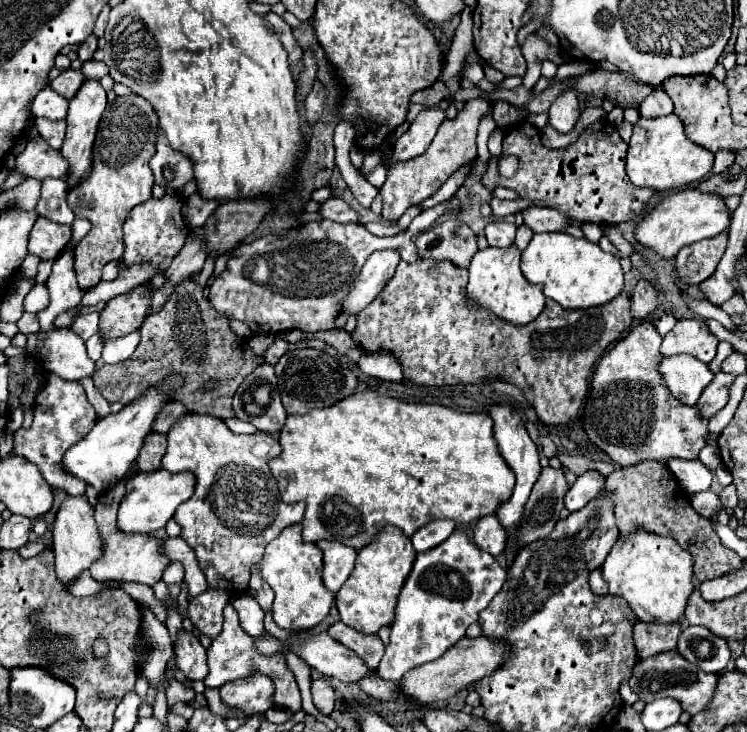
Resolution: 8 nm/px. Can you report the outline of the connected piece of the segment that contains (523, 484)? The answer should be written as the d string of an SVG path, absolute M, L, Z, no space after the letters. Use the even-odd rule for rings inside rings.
M508 402L494 404L494 406L490 406L488 416L494 420L494 436L496 436L496 442L498 442L498 450L500 450L500 454L502 454L502 458L506 460L506 464L508 464L508 466L514 470L514 474L516 474L514 492L512 492L512 496L510 496L508 502L500 504L498 514L496 514L498 520L504 524L506 532L512 534L512 528L516 528L516 524L520 522L520 516L522 516L522 512L524 512L524 504L526 504L526 500L528 500L528 496L530 496L530 490L532 490L532 486L534 486L534 482L538 480L538 474L540 474L538 448L536 448L536 444L532 442L532 438L528 436L526 426L524 426L524 420L520 418L518 410L516 410L512 404L508 404Z

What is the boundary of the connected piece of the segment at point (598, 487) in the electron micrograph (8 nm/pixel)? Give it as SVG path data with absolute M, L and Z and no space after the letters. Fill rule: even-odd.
M588 470L586 474L578 476L574 486L568 490L568 494L564 498L566 508L570 512L584 508L590 500L594 500L604 490L604 482L606 482L606 476L602 476L596 470Z

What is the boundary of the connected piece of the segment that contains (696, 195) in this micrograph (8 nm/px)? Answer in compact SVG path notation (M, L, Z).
M682 190L672 192L666 198L662 198L656 208L652 208L636 226L634 238L644 246L652 248L660 258L670 260L680 252L680 248L716 236L730 224L730 210L724 204L724 198L704 194L700 190Z

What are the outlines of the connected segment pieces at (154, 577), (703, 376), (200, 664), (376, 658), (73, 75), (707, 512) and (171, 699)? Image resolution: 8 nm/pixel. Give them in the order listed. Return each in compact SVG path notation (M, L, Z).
M136 462L132 464L130 472L120 480L116 482L114 486L106 488L104 492L100 492L98 496L98 504L96 504L96 512L94 512L94 518L96 518L96 524L100 528L100 534L104 536L104 544L106 544L106 550L104 550L104 556L100 558L100 562L92 564L90 568L90 574L94 580L122 580L122 582L140 582L140 584L148 584L148 586L154 586L160 578L162 578L162 572L166 570L166 566L172 562L166 554L162 554L162 546L164 546L164 540L160 538L154 538L150 534L126 534L118 528L116 524L116 510L120 506L120 500L124 498L124 488L126 488L126 482L138 472L138 466Z
M664 356L658 364L658 372L662 374L664 386L672 392L680 402L694 406L702 394L702 390L710 384L714 374L708 364L700 364L694 356Z
M186 630L178 634L176 642L176 662L188 680L204 680L208 676L206 664L206 648L198 642L198 638Z
M336 622L334 626L330 626L328 634L334 640L348 646L350 650L354 650L370 668L378 668L378 664L384 656L384 644L376 634L362 634L354 628L346 626L344 622Z
M66 70L58 78L54 78L50 86L52 86L52 90L60 92L60 96L70 100L80 90L84 80L86 80L86 76L82 74L82 70Z
M704 490L704 492L698 492L698 494L690 496L690 504L704 518L714 518L722 510L718 496L714 492L710 492L710 490Z
M176 678L170 682L170 688L168 688L168 704L170 704L170 708L172 708L172 704L176 702L176 700L184 700L186 698L186 692L188 688L184 688L184 684L180 684Z

